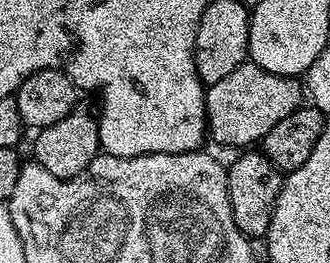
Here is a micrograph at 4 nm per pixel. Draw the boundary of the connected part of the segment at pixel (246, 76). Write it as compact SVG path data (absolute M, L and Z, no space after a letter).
M247 62L236 66L232 74L206 88L206 127L209 139L227 144L233 150L246 150L257 145L276 126L304 104L304 84L293 76L281 76Z

